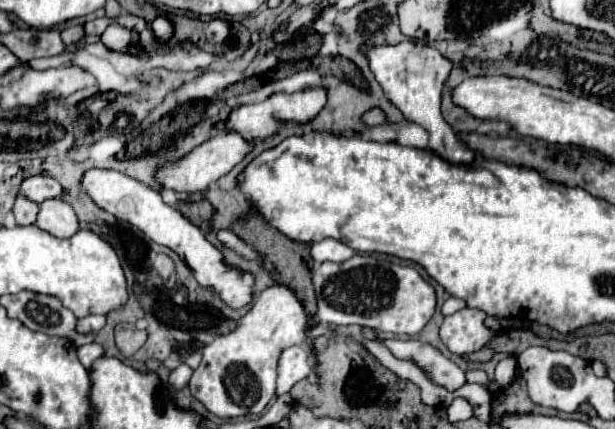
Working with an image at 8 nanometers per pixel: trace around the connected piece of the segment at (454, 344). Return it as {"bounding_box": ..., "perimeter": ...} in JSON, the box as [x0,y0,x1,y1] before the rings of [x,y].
{"bounding_box":[440,309,494,355],"perimeter":[[[462,309],[454,315],[444,317],[444,323],[440,327],[442,343],[448,347],[448,351],[456,355],[480,351],[494,337],[492,329],[490,329],[490,337],[486,337],[488,333],[484,319],[486,313],[478,309]]]}

